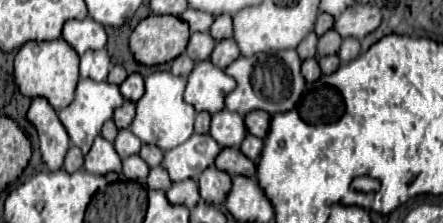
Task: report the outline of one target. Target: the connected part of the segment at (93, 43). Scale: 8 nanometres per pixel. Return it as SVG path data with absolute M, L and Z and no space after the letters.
M90 16L84 20L68 20L62 30L62 38L82 56L86 50L102 50L106 46L104 26Z

